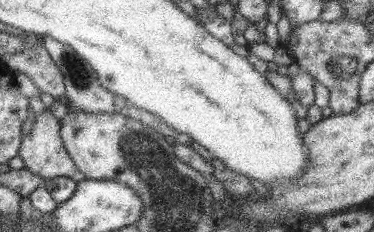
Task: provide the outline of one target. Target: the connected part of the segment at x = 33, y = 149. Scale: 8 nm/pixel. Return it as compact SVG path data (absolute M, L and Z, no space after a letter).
M46 107L35 114L35 121L31 126L31 131L23 137L22 147L18 150L19 159L23 160L24 169L39 177L43 181L51 180L55 177L65 177L76 183L84 180L84 176L77 171L63 148L60 137L60 125L57 119L51 115Z

